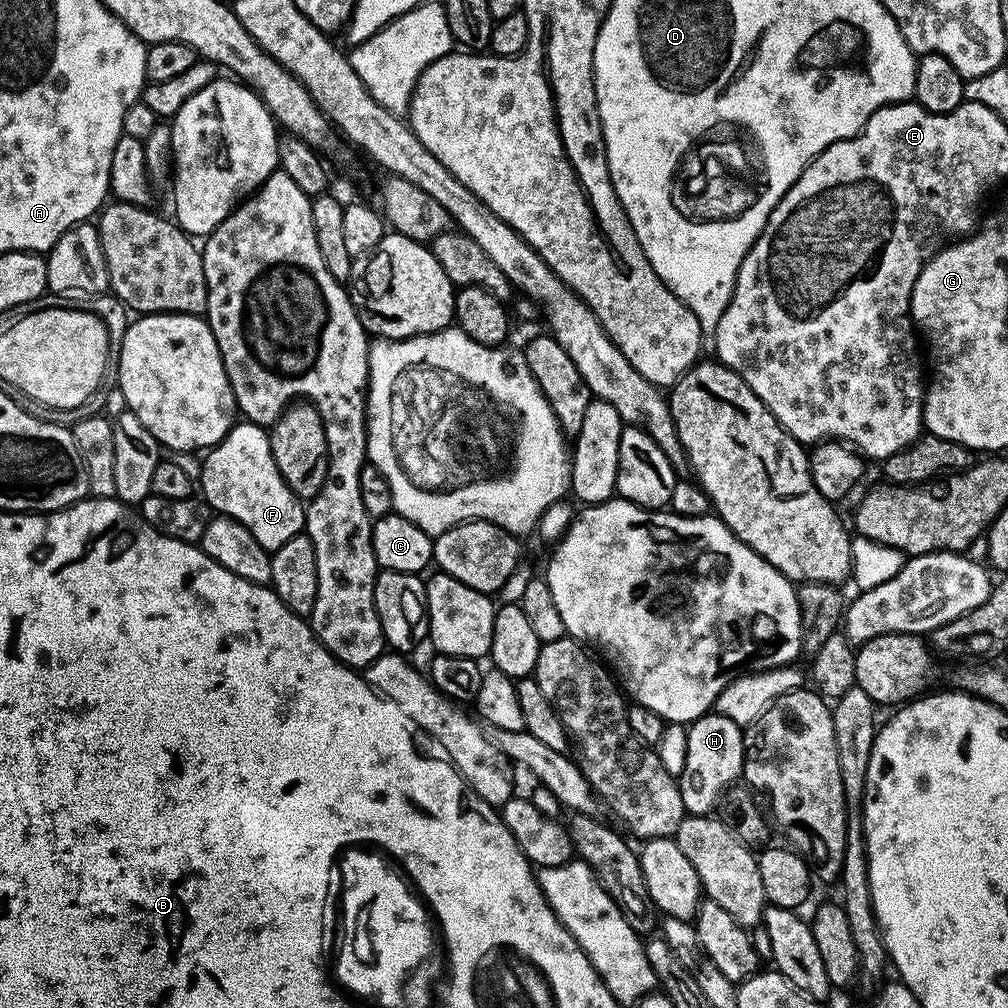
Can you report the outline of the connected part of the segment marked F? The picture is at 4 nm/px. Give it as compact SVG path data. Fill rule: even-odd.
M233 423L220 442L207 449L200 465L198 488L204 491L203 499L212 509L246 526L270 554L304 532L305 505L286 486L282 474L278 474L268 432L259 424Z

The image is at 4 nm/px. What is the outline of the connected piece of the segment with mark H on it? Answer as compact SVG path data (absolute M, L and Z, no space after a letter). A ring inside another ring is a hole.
M712 710L693 720L687 730L686 766L678 778L682 806L687 815L706 816L721 803L724 793L741 779L746 759L745 729Z

